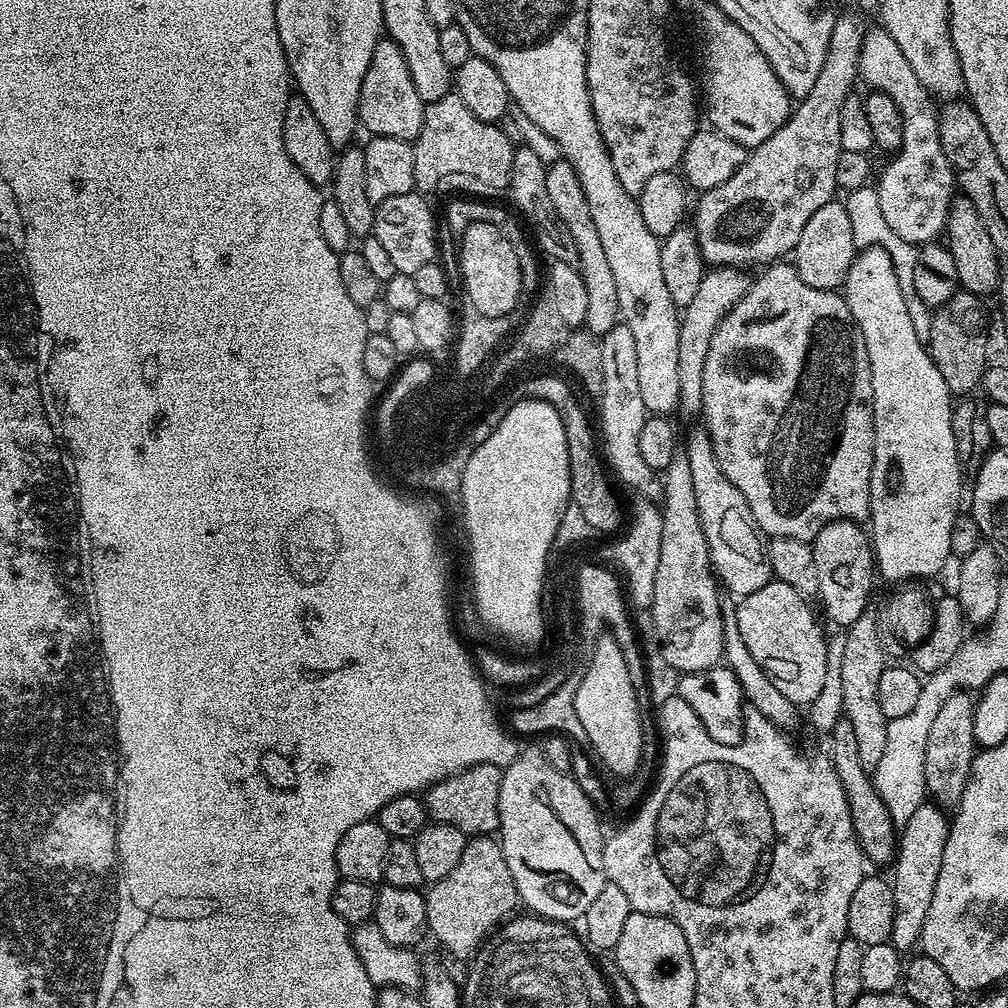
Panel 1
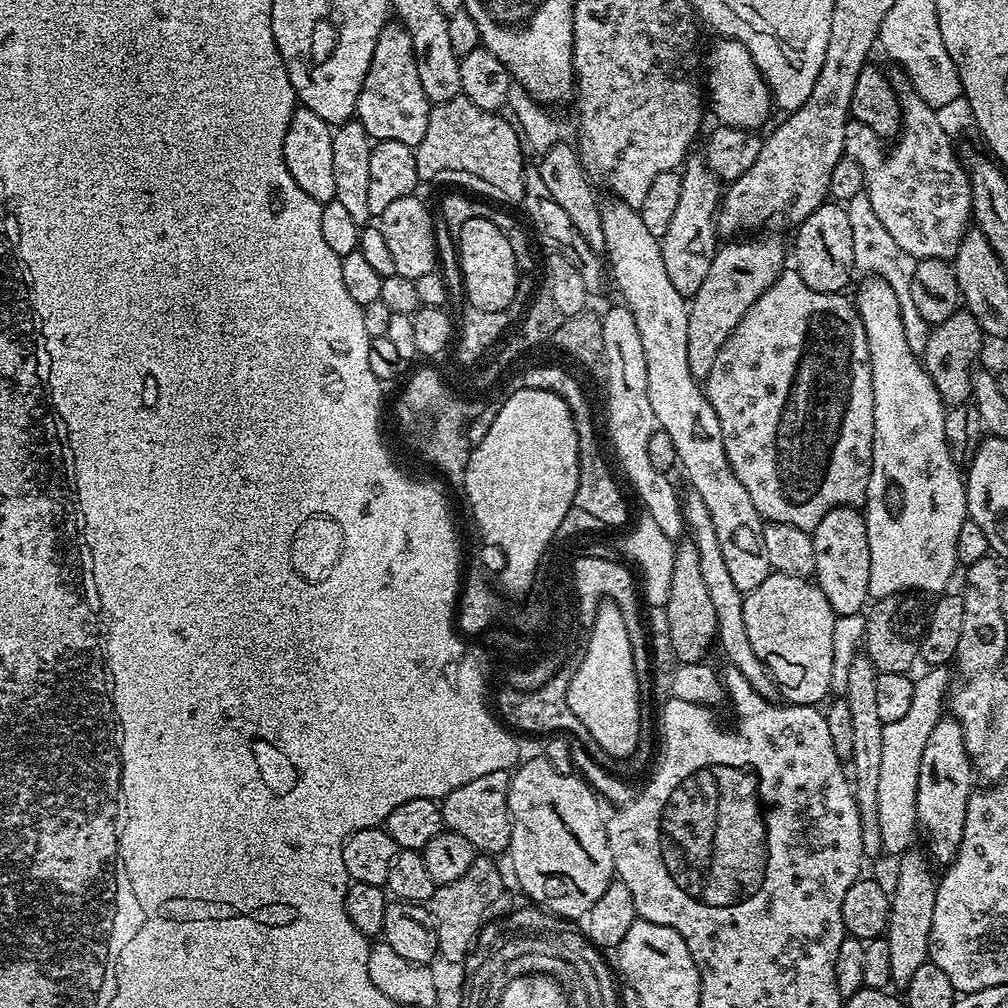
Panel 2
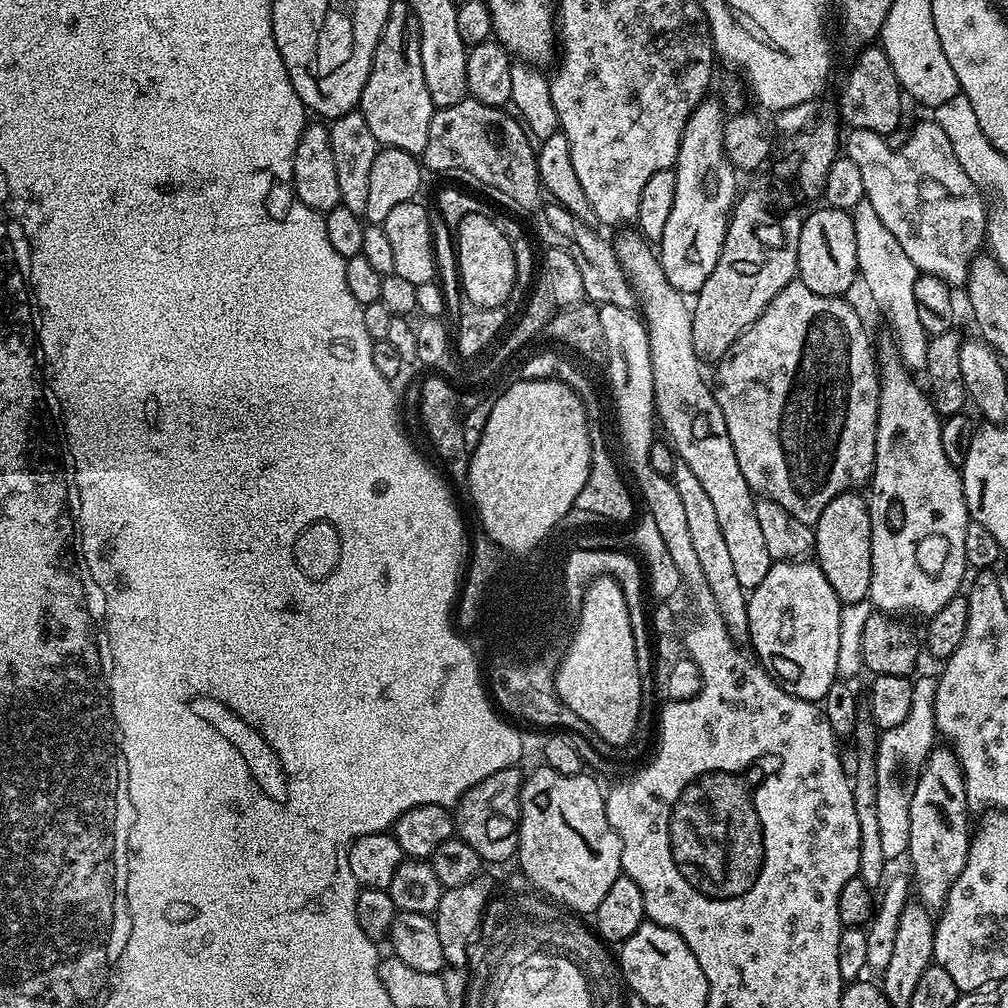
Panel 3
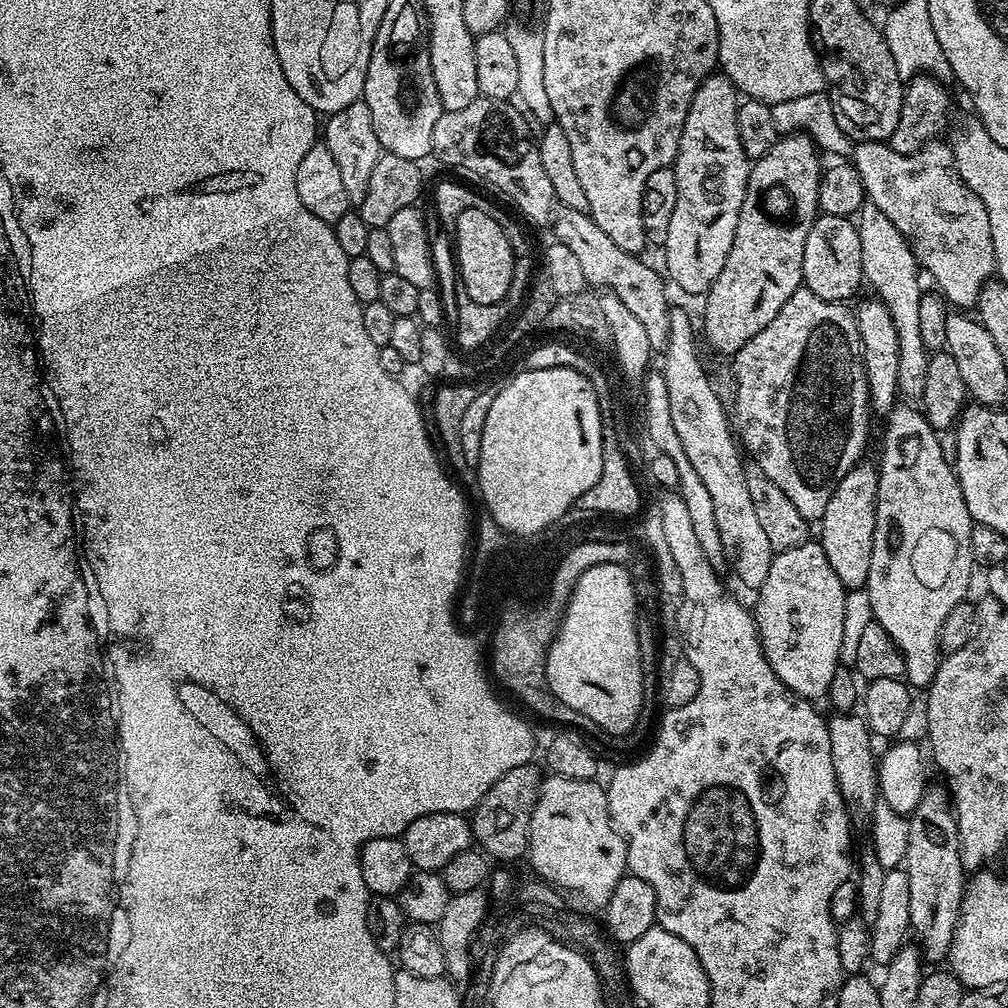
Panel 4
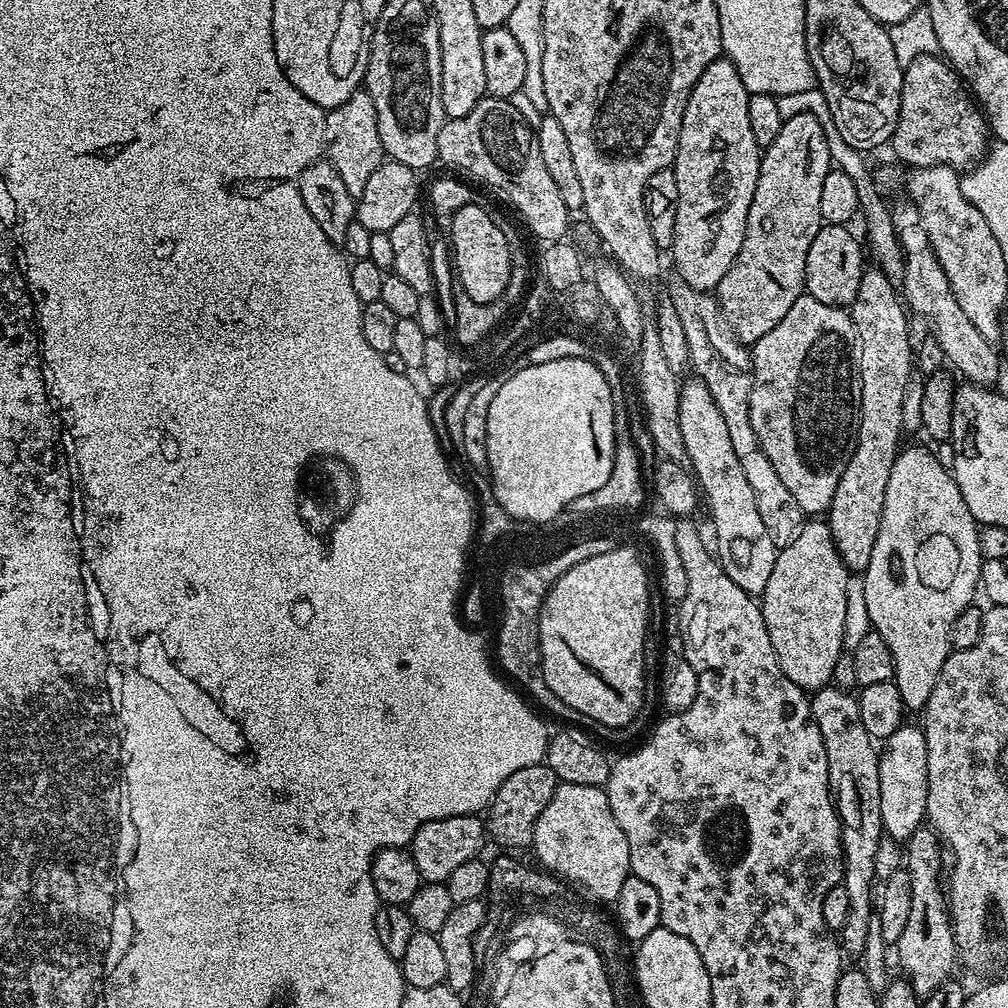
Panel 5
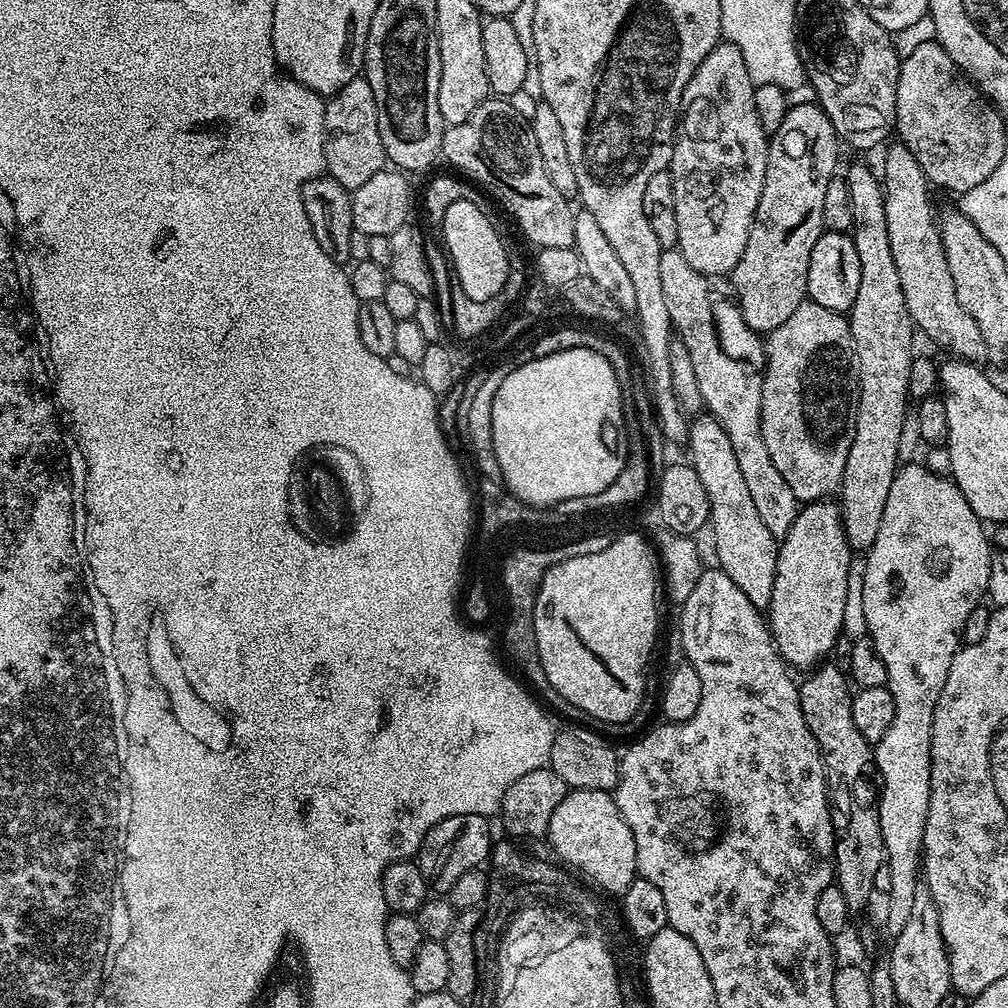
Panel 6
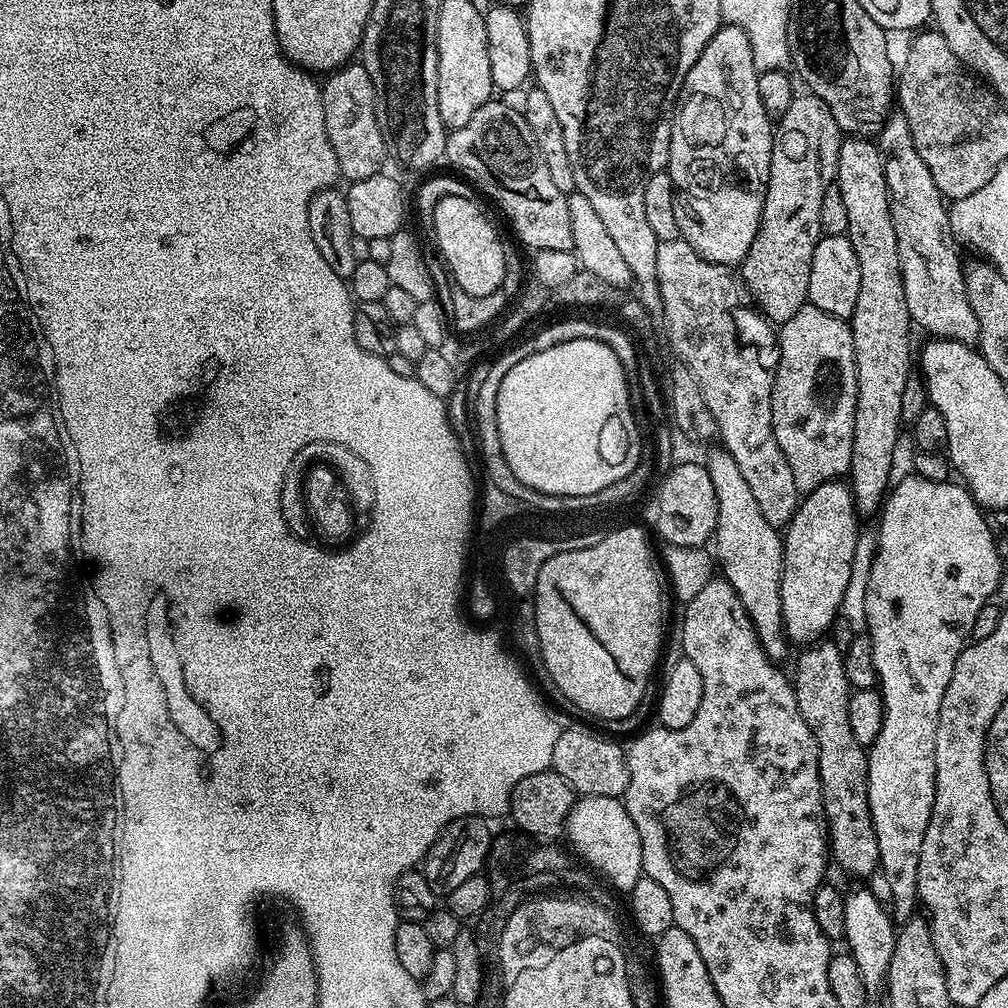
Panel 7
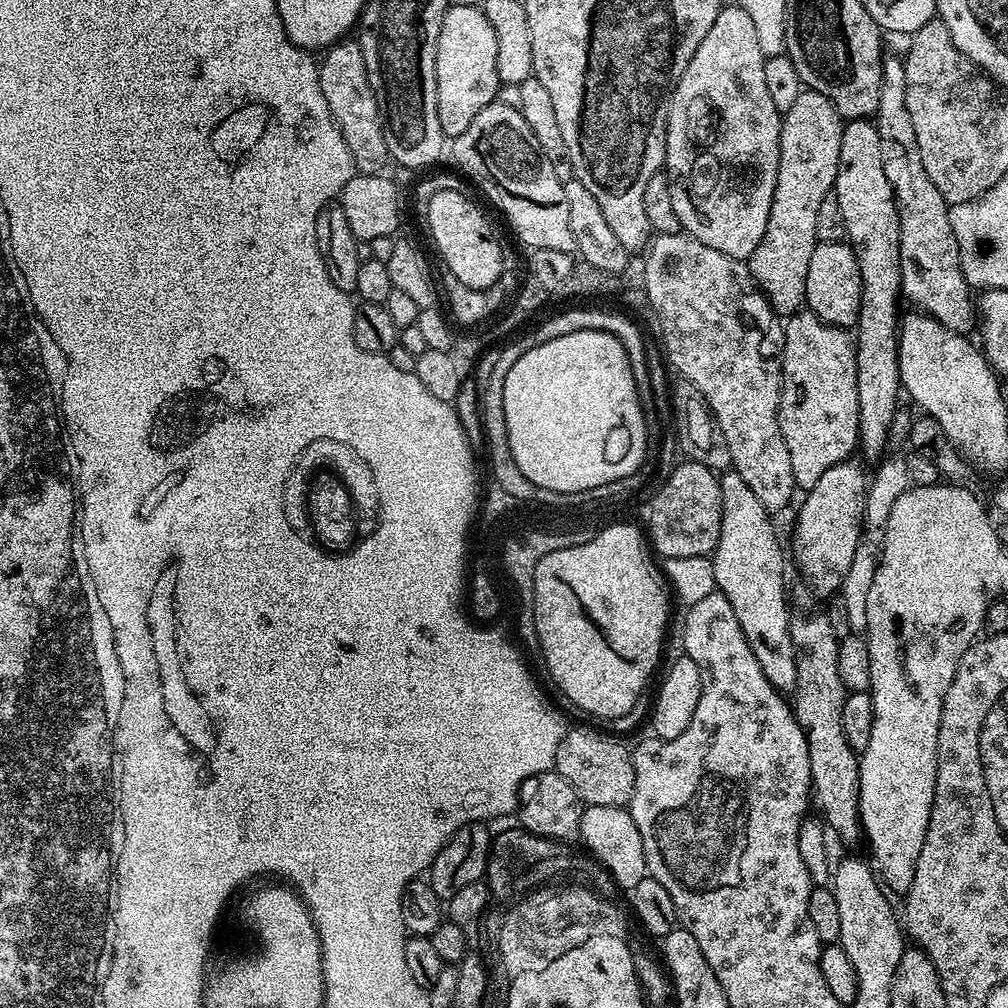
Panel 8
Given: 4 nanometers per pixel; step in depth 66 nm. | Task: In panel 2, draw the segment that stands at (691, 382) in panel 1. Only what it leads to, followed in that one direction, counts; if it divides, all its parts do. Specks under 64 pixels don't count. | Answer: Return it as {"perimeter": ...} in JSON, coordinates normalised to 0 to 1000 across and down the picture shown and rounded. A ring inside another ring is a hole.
{"perimeter":[[[754,234],[751,238],[738,238],[735,242],[722,240],[711,245],[696,284],[686,294],[681,323],[681,351],[685,354],[685,367],[689,377],[701,378],[702,368],[712,355],[712,347],[724,335],[726,328],[736,319],[738,313],[752,300],[752,296],[779,269],[778,242],[770,234]]]}

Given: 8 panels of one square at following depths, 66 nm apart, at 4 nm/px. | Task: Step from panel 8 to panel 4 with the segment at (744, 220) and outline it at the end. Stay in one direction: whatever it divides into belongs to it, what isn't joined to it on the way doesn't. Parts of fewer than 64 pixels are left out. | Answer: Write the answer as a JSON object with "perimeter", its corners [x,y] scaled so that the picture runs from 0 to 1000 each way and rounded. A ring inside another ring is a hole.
{"perimeter":[[[707,73],[695,79],[677,125],[675,144],[669,160],[673,177],[673,200],[669,200],[669,213],[665,216],[665,228],[661,232],[657,250],[659,262],[663,265],[662,277],[666,281],[668,278],[679,290],[701,291],[708,276],[716,272],[716,264],[720,264],[720,252],[724,252],[724,244],[728,244],[732,212],[736,208],[736,196],[740,196],[744,166],[744,156],[739,153],[734,136],[731,106],[732,92],[725,79],[717,73]]]}

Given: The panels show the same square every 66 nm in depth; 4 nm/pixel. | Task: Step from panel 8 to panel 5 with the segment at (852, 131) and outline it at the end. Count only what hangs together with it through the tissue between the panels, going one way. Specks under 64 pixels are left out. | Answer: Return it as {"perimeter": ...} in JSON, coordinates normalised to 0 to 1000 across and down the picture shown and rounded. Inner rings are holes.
{"perimeter":[[[858,265],[851,292],[843,303],[851,342],[849,364],[853,371],[853,414],[849,441],[843,458],[839,458],[839,466],[835,466],[835,474],[831,474],[831,486],[827,486],[827,494],[819,509],[819,519],[823,522],[823,530],[835,558],[845,569],[856,569],[863,562],[863,550],[867,550],[867,538],[875,518],[875,502],[879,498],[879,478],[883,478],[883,466],[895,443],[895,391],[899,391],[899,379],[907,369],[907,337],[905,341],[901,315],[897,312],[899,304],[890,283],[888,286],[885,282],[888,281],[872,265]]]}

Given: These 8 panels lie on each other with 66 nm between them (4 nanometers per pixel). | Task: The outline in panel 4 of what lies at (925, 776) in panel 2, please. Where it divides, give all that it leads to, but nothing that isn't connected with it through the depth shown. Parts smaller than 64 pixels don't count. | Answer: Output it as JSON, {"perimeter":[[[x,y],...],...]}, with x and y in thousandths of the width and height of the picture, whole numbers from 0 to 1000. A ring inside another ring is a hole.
{"perimeter":[[[918,781],[911,800],[900,811],[903,839],[899,839],[895,858],[895,864],[903,871],[903,925],[916,951],[921,954],[936,953],[939,949],[948,915],[952,912],[952,896],[956,894],[958,880],[948,809],[944,806],[939,781],[932,781]]]}

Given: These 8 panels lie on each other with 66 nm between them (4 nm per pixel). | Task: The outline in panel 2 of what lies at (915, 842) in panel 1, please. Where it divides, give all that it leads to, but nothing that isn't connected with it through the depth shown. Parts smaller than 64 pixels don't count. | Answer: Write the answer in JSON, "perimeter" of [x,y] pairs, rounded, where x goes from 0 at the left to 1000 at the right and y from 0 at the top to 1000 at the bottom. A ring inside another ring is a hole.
{"perimeter":[[[902,843],[892,850],[893,858],[889,861],[889,878],[884,878],[883,911],[879,932],[883,938],[883,973],[890,976],[893,982],[900,981],[901,975],[911,966],[911,958],[922,955],[921,943],[923,942],[923,918],[927,916],[927,891],[931,876],[930,866],[925,866],[926,858],[916,844]]]}

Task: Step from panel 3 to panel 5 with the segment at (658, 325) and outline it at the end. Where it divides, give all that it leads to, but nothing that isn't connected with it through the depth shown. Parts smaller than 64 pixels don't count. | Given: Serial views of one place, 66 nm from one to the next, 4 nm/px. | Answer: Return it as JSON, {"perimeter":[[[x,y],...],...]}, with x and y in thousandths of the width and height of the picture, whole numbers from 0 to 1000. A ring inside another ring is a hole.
{"perimeter":[[[693,375],[686,376],[680,376],[675,382],[673,423],[677,423],[677,438],[681,438],[681,448],[687,459],[686,467],[696,489],[697,499],[698,496],[702,499],[702,508],[706,511],[706,524],[710,527],[708,548],[720,569],[724,569],[728,581],[736,581],[736,585],[750,593],[760,585],[772,545],[752,511],[748,486],[740,470],[736,470],[736,462],[732,462],[732,450],[728,450],[728,441],[724,438],[724,430],[720,428],[716,407],[712,407],[708,395],[704,395],[700,379]]]}

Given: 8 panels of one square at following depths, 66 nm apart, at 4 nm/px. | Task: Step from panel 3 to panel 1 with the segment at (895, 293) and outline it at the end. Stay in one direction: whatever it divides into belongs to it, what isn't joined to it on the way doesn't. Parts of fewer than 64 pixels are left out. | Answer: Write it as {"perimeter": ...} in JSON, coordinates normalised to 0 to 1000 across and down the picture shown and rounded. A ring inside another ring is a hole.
{"perimeter":[[[858,185],[840,191],[835,201],[839,212],[843,212],[843,228],[847,228],[847,240],[850,247],[855,246],[877,246],[879,252],[883,252],[883,260],[887,260],[887,272],[891,272],[891,280],[895,284],[895,296],[899,300],[899,308],[903,311],[903,319],[907,319],[907,331],[920,339],[923,335],[923,319],[925,318],[926,307],[911,296],[911,288],[907,288],[907,264],[909,263],[910,243],[899,240],[883,228],[879,215],[875,213],[875,200],[873,191],[868,186]]]}

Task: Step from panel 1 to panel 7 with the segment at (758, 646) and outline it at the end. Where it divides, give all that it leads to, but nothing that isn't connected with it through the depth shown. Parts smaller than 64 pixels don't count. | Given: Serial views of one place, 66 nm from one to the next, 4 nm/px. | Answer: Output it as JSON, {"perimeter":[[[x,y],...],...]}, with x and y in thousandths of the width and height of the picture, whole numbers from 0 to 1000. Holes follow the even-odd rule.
{"perimeter":[[[836,475],[824,476],[795,495],[785,518],[780,522],[776,535],[778,538],[778,564],[776,565],[776,613],[787,640],[801,641],[813,636],[824,624],[825,618],[834,606],[839,581],[843,577],[843,565],[847,558],[847,546],[855,529],[849,521],[851,509],[845,485]]]}

